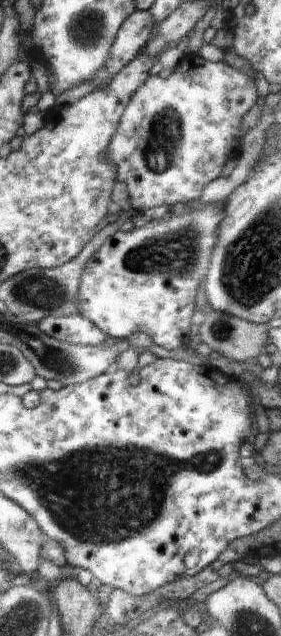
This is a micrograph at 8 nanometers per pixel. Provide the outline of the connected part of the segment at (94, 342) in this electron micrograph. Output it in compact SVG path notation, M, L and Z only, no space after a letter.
M80 315L47 316L38 323L38 328L50 338L75 345L95 347L107 340L97 326Z

